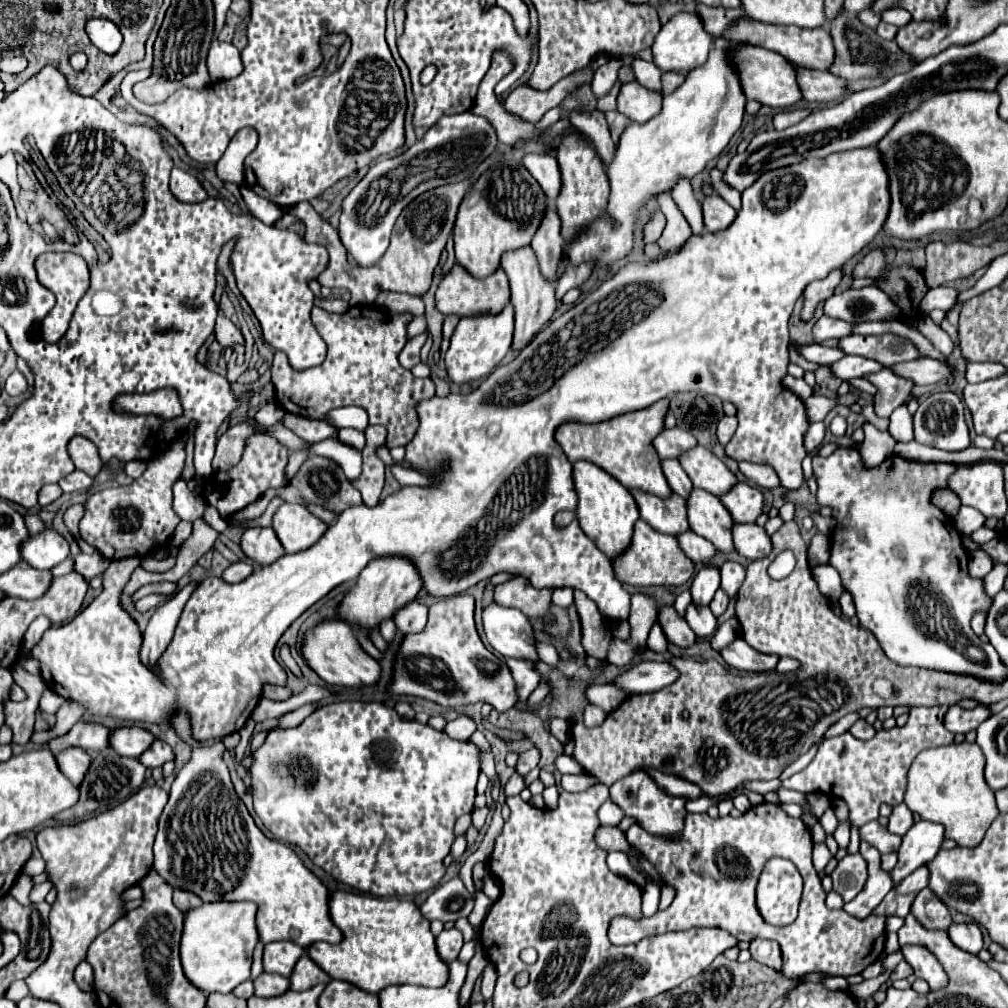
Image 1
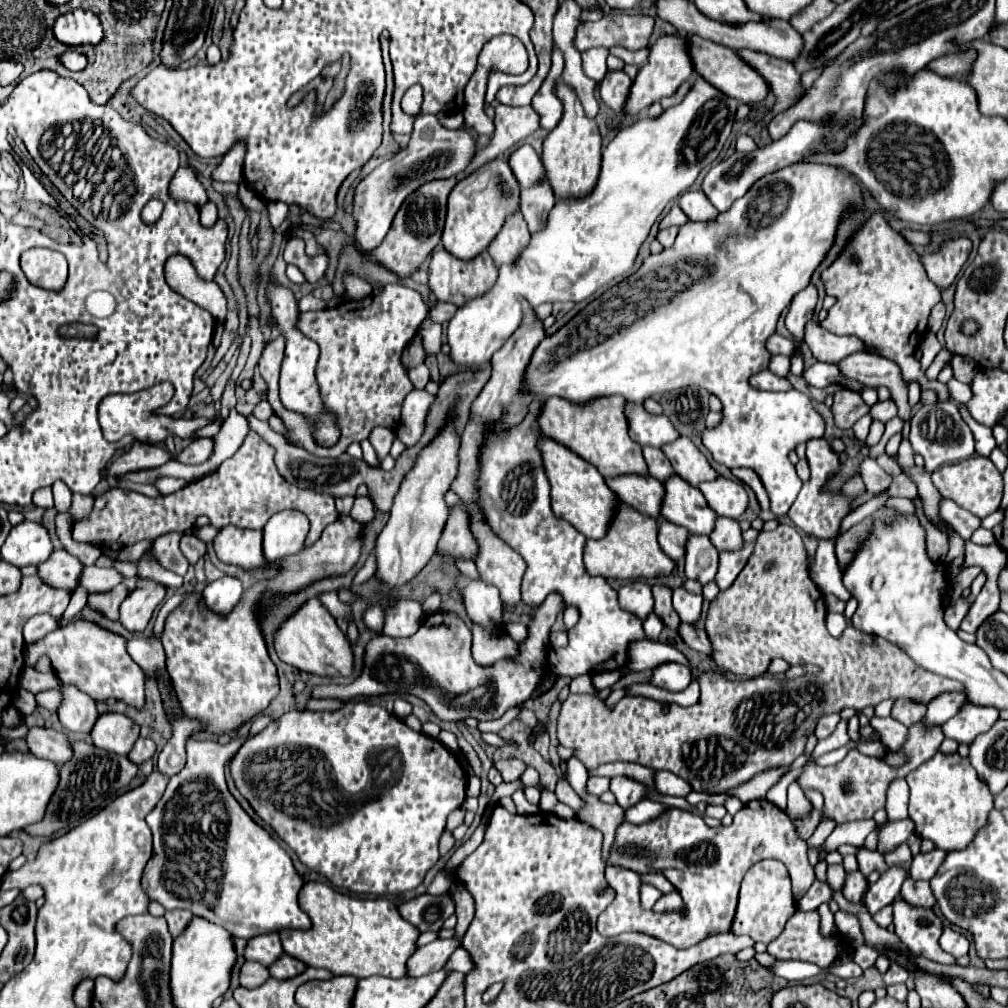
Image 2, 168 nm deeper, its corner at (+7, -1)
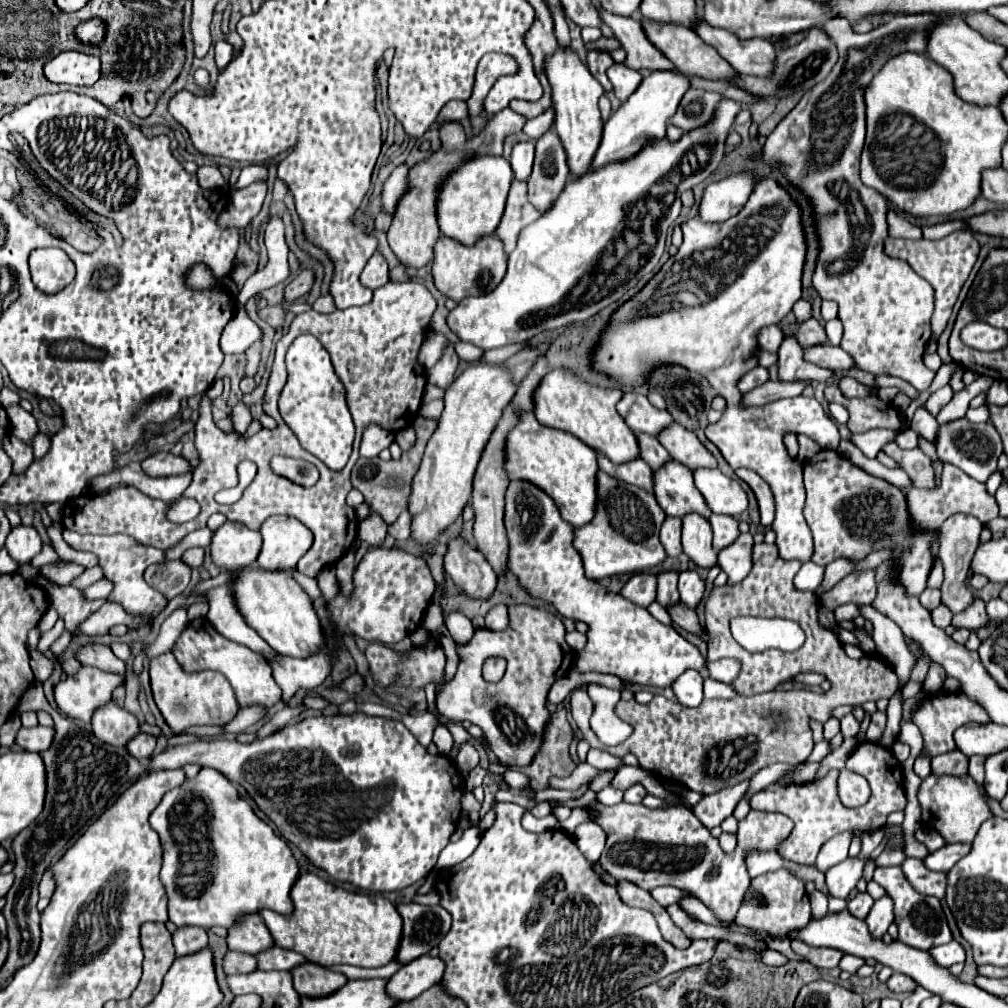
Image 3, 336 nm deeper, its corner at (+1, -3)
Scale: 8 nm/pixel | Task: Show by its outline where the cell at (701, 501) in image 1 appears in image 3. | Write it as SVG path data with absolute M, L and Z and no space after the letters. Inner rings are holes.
M668 462L664 468L654 472L654 496L668 516L684 518L686 514L700 514L710 518L712 512L702 500L698 488L694 486L692 470L678 462Z

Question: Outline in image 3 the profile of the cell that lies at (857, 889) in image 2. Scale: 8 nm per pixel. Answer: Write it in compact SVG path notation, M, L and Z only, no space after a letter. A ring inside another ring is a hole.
M858 892L852 900L848 900L848 912L854 914L856 918L864 920L868 916L872 904L874 904L874 898L868 892Z

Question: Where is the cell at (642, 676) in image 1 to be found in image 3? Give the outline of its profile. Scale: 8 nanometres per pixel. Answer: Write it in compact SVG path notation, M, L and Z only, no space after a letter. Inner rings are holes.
M686 670L684 674L680 674L672 684L672 690L680 704L690 708L698 706L702 702L702 682L704 680L696 670Z

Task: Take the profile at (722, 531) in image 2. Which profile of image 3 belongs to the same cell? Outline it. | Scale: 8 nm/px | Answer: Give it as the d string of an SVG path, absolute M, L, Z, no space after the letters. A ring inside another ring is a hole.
M710 516L710 526L714 532L714 548L722 550L736 542L740 536L738 520L732 516Z

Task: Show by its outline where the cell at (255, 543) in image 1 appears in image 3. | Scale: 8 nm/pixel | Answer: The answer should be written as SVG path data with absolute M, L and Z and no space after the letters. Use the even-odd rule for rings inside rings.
M224 522L212 536L210 554L222 570L238 570L256 562L262 548L262 536L244 524Z

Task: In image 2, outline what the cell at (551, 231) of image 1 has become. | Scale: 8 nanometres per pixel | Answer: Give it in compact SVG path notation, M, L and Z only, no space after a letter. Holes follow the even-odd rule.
M546 178L530 188L520 190L520 212L524 214L530 232L538 232L544 228L546 218L554 208L554 204L556 204L556 196L552 192L552 186L546 182Z

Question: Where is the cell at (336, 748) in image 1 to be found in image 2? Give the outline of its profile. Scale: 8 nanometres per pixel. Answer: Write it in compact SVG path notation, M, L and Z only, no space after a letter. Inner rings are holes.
M350 700L344 708L336 712L310 712L310 710L292 710L282 718L270 722L260 734L248 738L248 742L230 758L230 774L236 782L240 794L250 802L256 814L298 854L300 862L318 874L326 876L334 886L358 892L358 894L400 894L414 890L422 884L426 872L438 862L438 840L446 828L446 818L452 810L462 806L466 798L466 774L456 760L456 756L446 750L446 746L434 738L410 730L400 718L386 712L382 706L366 704L360 700Z

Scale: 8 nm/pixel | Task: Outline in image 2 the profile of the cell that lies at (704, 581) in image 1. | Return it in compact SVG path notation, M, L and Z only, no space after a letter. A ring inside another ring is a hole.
M690 534L686 542L686 578L708 584L716 576L718 550L712 546L708 536Z

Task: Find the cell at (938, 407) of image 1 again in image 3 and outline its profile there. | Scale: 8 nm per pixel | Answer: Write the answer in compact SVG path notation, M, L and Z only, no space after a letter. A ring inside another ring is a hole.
M958 418L952 422L940 424L934 446L936 446L940 462L954 464L954 466L962 468L966 474L970 474L982 482L986 482L988 476L996 470L998 456L1002 454L1002 440L1000 440L998 432L992 428L992 424L988 424L988 422L986 424L972 424L966 418Z

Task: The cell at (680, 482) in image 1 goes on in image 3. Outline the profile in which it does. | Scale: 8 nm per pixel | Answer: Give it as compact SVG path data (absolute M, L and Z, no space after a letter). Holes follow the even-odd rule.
M636 434L638 438L638 446L640 446L640 456L644 462L648 462L648 466L656 472L660 470L666 462L670 462L672 458L668 456L666 448L658 442L658 438L646 436L646 434Z

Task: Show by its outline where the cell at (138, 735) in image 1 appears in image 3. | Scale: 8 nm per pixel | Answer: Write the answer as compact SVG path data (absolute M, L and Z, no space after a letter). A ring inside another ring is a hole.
M110 702L106 708L94 712L92 732L98 740L110 746L126 746L136 734L140 734L140 724L134 714Z

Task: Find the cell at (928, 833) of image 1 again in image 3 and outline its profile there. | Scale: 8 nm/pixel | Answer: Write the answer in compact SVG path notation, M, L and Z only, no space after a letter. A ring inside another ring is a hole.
M884 894L880 900L874 902L870 914L866 916L866 924L874 938L882 938L892 922L894 922L894 902L888 894Z

